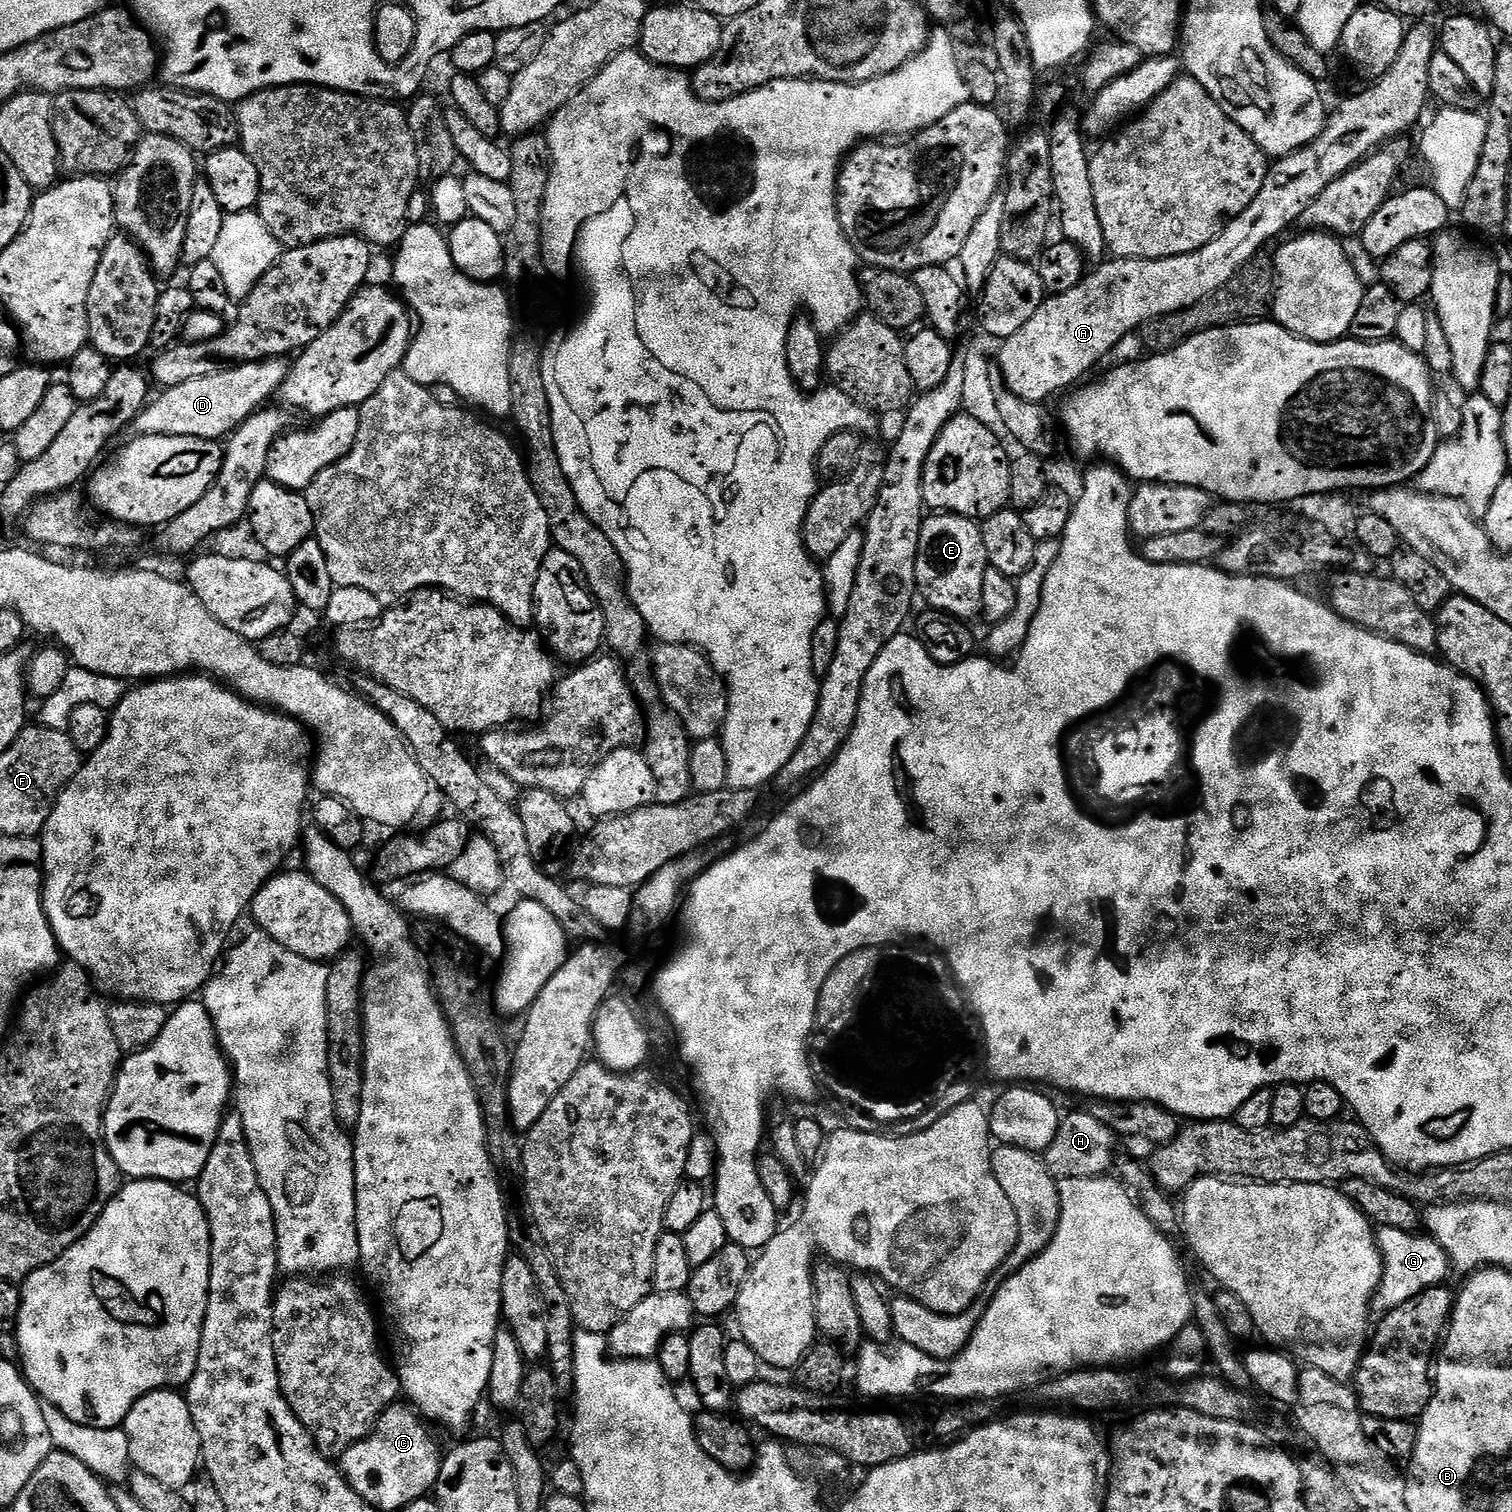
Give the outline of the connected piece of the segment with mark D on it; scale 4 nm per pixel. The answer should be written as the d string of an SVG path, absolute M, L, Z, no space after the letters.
M287 359L259 360L253 364L243 364L237 368L228 368L225 372L210 374L210 378L198 378L191 382L182 382L182 386L163 389L160 397L153 399L138 414L134 425L136 436L193 436L207 440L223 441L236 431L237 426L246 422L261 408L269 403L268 400L279 393L282 382L287 378L290 364Z

